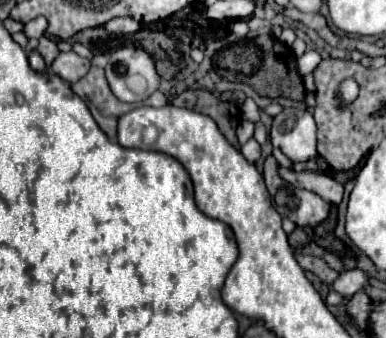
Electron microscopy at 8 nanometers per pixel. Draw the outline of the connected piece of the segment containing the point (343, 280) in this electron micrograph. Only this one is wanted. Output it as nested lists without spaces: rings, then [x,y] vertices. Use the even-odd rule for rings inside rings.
[[[348,269],[348,271],[342,271],[338,275],[338,279],[330,285],[336,293],[340,293],[342,297],[350,297],[354,295],[356,291],[360,291],[366,283],[368,283],[368,273],[362,271],[362,269]]]

